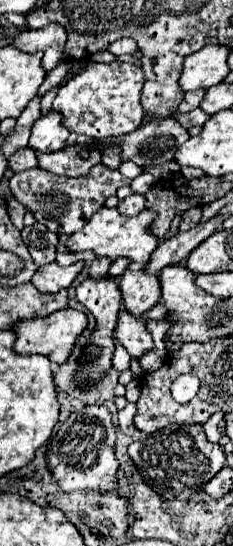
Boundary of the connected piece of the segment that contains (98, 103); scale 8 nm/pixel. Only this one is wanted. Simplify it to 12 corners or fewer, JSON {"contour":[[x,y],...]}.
{"contour":[[93,63],[57,93],[73,133],[107,139],[143,119],[143,71]]}

